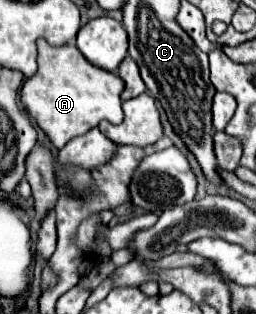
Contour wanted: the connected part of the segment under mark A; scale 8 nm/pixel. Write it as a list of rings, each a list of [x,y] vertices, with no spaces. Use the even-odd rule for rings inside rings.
[[[44,39],[38,41],[38,73],[26,79],[20,101],[24,111],[36,119],[38,127],[48,135],[56,149],[62,149],[70,139],[90,131],[100,121],[110,121],[114,125],[122,123],[122,81],[116,73],[90,67],[76,45],[68,43],[62,47],[50,47]],[[84,123],[88,127],[84,127]]]

